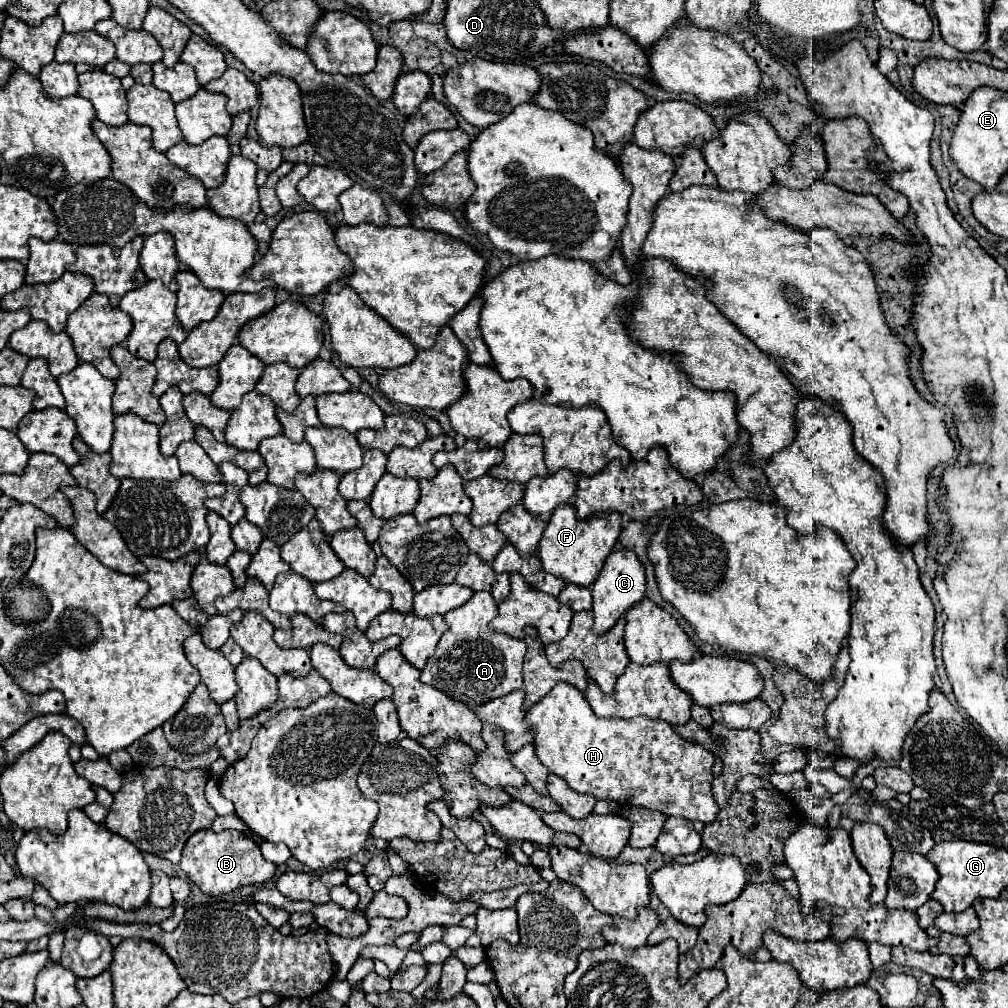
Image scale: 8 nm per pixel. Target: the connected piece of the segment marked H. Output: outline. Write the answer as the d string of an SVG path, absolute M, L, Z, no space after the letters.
M559 681L547 697L543 697L539 703L535 703L535 707L525 713L525 721L533 731L533 747L539 761L549 769L549 773L565 779L571 789L579 793L589 793L595 799L603 801L655 809L667 817L675 815L689 821L699 819L703 823L711 823L713 819L717 819L719 805L711 793L711 767L715 761L713 753L707 751L703 745L689 743L687 739L679 737L667 721L647 717L601 719L591 711L583 693L563 681Z

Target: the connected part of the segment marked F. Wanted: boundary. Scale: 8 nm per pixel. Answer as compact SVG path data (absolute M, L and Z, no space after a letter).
M559 505L549 517L547 527L543 531L543 539L539 543L539 559L551 575L559 575L565 583L589 587L601 571L605 557L615 547L619 533L621 515L617 511L595 513L589 519L579 519L575 515L573 505Z

